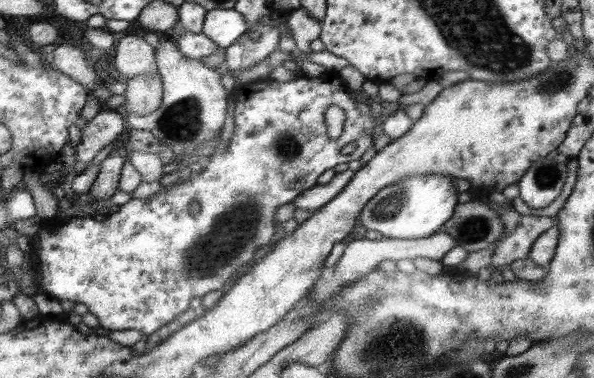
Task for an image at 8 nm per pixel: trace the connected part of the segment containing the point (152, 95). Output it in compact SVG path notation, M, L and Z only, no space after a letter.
M138 75L126 82L123 93L126 102L123 104L127 113L148 115L156 111L163 98L161 77L156 75Z

